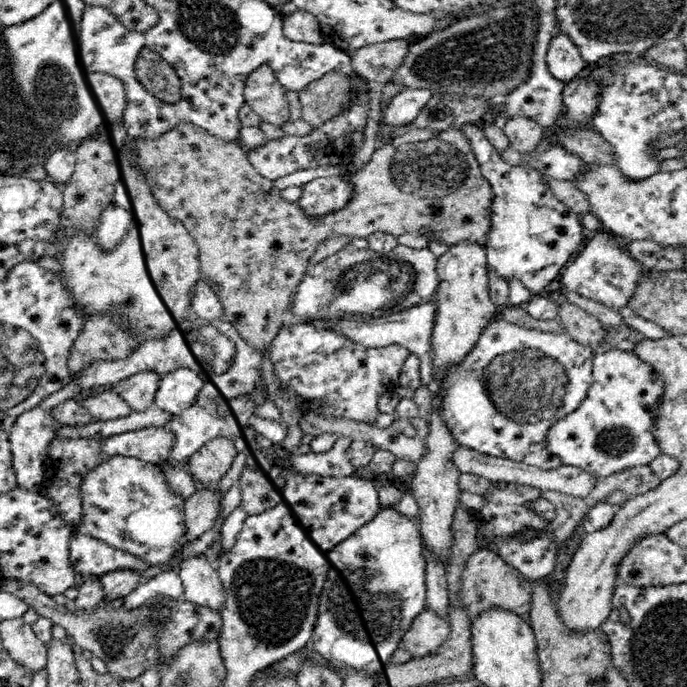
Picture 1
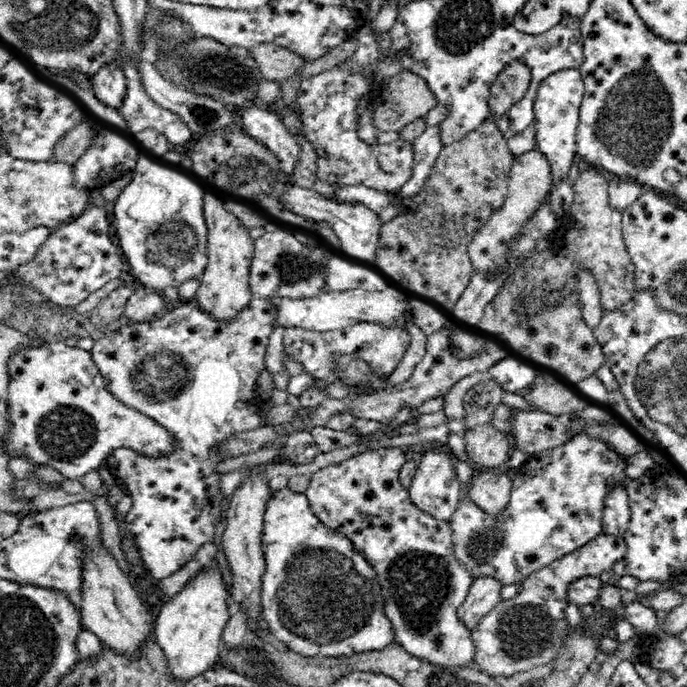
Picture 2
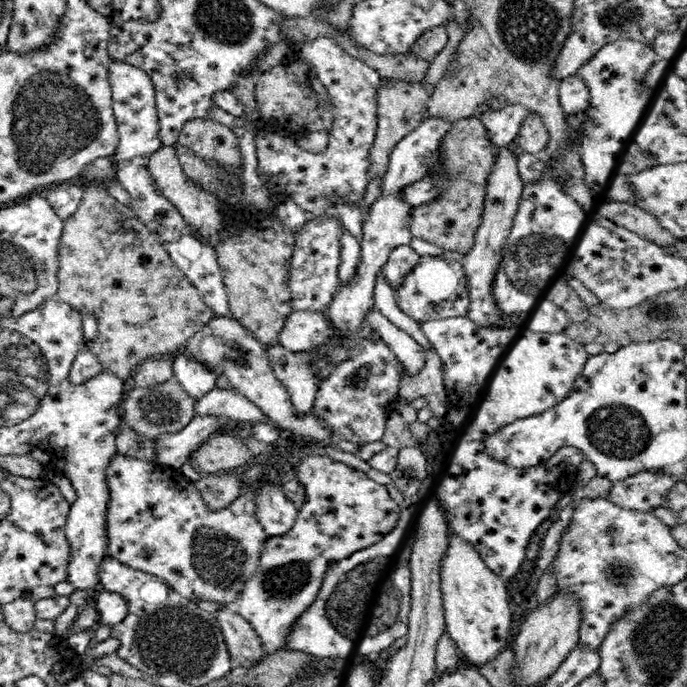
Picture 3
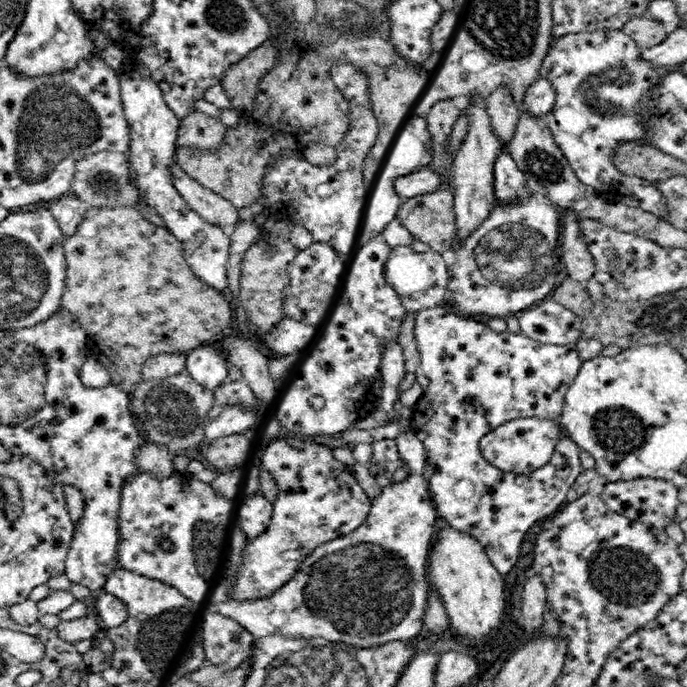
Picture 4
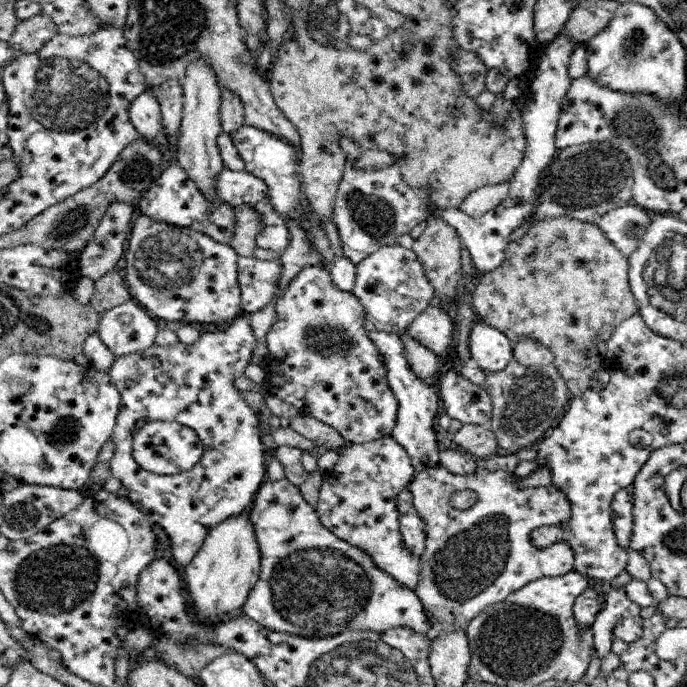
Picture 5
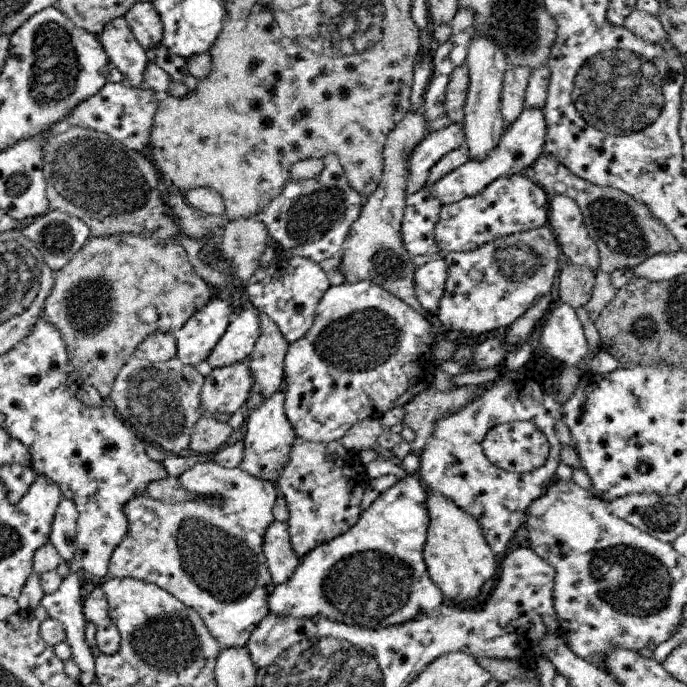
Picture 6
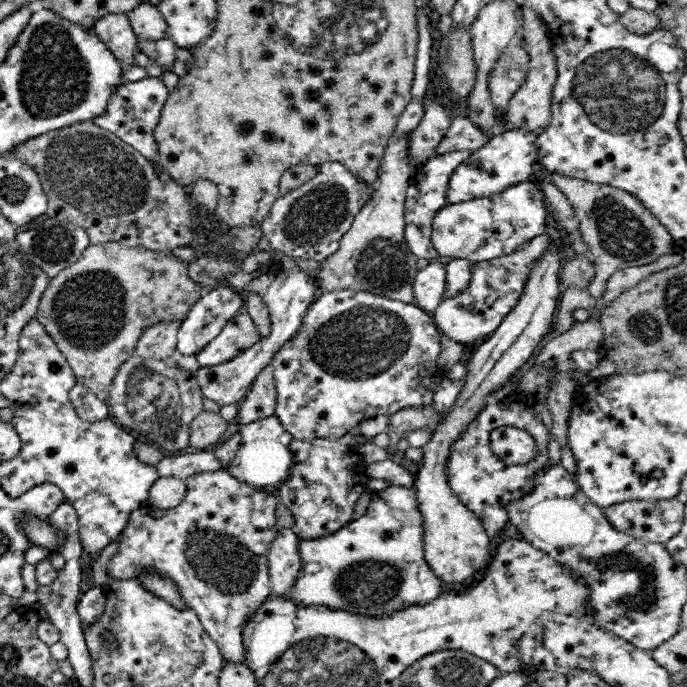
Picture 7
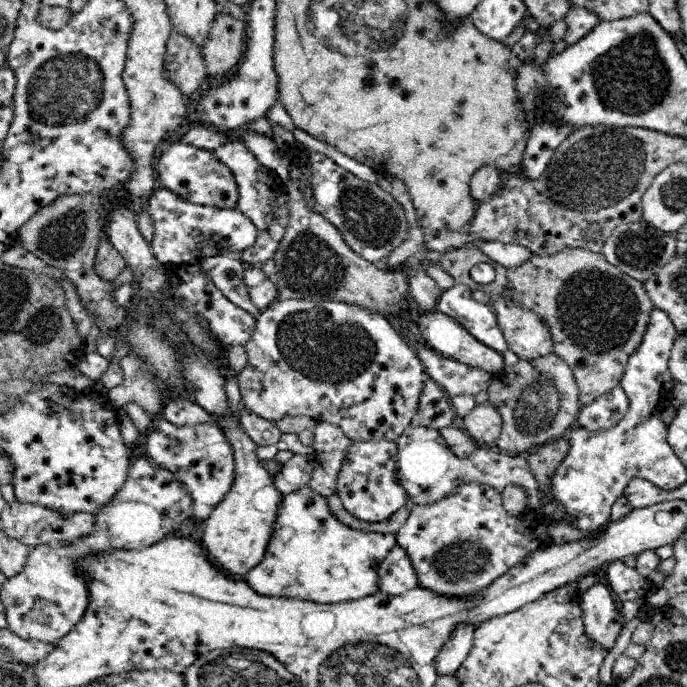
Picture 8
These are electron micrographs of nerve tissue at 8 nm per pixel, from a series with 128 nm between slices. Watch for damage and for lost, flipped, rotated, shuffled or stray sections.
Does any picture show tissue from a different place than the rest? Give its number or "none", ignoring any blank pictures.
none

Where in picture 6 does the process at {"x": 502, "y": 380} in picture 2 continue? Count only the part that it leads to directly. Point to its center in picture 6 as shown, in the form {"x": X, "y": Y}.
{"x": 196, "y": 338}

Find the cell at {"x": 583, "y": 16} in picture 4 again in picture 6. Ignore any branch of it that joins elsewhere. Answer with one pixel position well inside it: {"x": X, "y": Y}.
{"x": 623, "y": 0}

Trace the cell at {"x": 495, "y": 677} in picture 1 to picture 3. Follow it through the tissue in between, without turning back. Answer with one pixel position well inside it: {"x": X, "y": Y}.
{"x": 477, "y": 612}

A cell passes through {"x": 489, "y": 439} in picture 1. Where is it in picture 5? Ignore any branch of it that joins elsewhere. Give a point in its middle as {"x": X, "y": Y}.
{"x": 193, "y": 386}

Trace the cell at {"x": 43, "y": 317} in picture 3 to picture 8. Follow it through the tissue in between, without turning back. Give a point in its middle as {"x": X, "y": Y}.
{"x": 599, "y": 465}

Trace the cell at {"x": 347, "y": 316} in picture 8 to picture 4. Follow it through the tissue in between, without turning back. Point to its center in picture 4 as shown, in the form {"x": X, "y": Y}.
{"x": 337, "y": 378}

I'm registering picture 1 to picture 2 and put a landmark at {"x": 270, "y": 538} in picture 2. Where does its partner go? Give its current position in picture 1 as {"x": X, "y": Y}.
{"x": 413, "y": 548}

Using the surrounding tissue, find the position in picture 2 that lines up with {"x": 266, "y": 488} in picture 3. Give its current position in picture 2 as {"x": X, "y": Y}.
{"x": 437, "y": 474}

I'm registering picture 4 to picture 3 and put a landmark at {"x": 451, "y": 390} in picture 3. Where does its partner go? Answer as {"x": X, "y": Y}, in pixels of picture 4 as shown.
{"x": 427, "y": 379}

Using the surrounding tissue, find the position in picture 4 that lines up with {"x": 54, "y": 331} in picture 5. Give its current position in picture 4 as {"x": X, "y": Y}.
{"x": 627, "y": 329}

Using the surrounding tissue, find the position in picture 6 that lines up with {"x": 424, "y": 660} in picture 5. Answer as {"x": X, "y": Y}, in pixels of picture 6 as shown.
{"x": 262, "y": 660}

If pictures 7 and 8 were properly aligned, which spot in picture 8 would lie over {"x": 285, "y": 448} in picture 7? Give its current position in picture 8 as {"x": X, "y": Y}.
{"x": 401, "y": 448}

